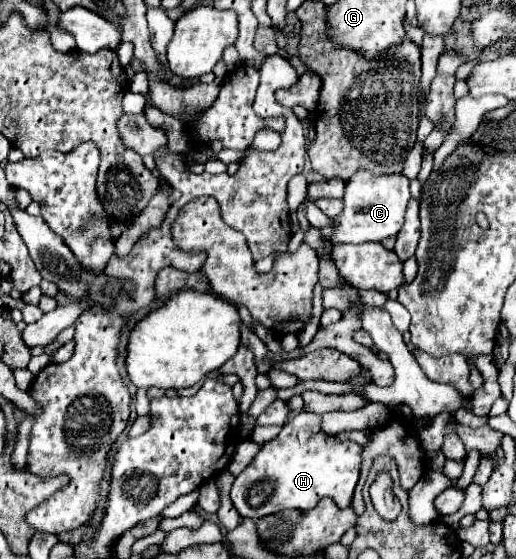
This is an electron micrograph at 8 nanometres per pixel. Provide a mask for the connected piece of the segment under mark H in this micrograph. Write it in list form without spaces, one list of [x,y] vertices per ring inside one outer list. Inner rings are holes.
[[[300,412],[282,426],[282,432],[266,442],[254,460],[244,468],[230,490],[230,498],[240,516],[258,520],[284,508],[312,510],[322,498],[330,496],[338,508],[348,508],[360,478],[362,446],[340,440],[320,428],[322,416]]]

